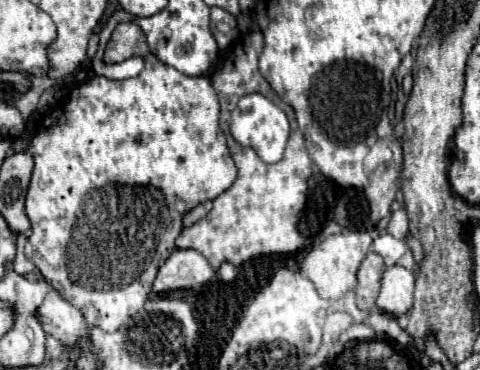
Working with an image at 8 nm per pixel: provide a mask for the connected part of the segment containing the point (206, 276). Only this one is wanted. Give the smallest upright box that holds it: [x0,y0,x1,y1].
[154,250,216,292]

